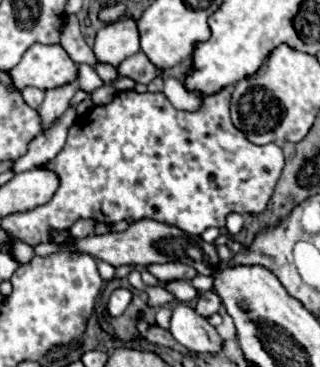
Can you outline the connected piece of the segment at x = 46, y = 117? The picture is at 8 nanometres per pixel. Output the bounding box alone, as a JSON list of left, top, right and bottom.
[37,82,77,130]

